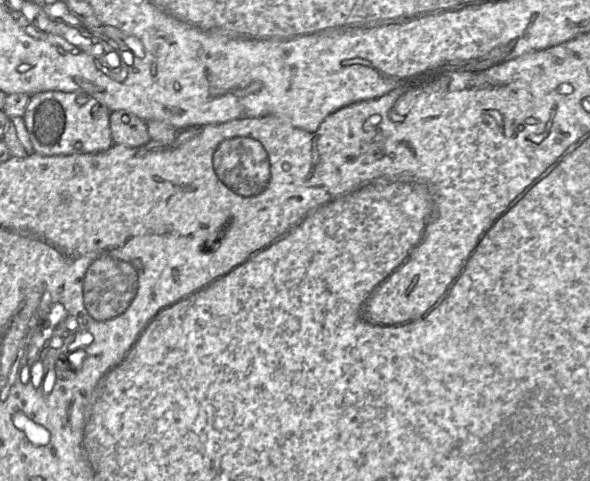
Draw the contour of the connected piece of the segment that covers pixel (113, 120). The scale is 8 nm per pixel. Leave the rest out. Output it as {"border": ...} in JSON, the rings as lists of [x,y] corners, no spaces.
{"border":[[[126,110],[111,111],[109,125],[116,145],[139,147],[151,140],[146,121]]]}

